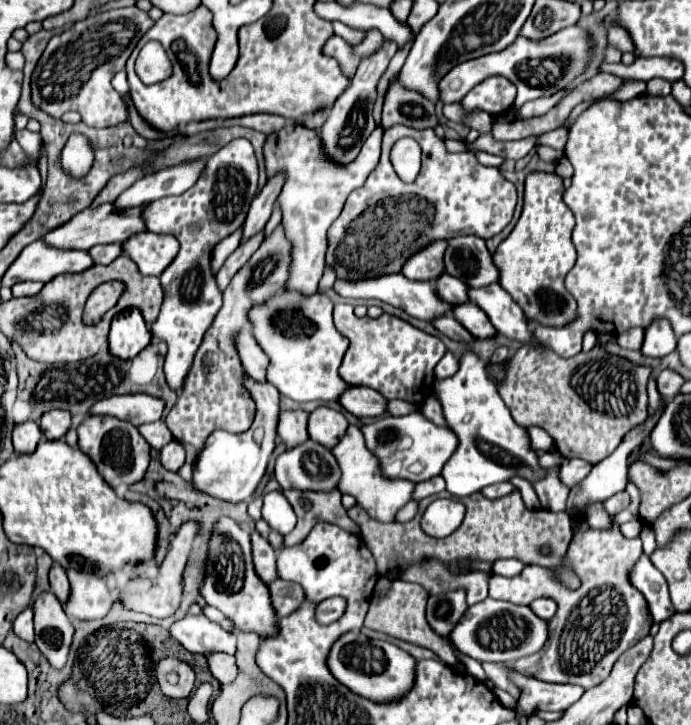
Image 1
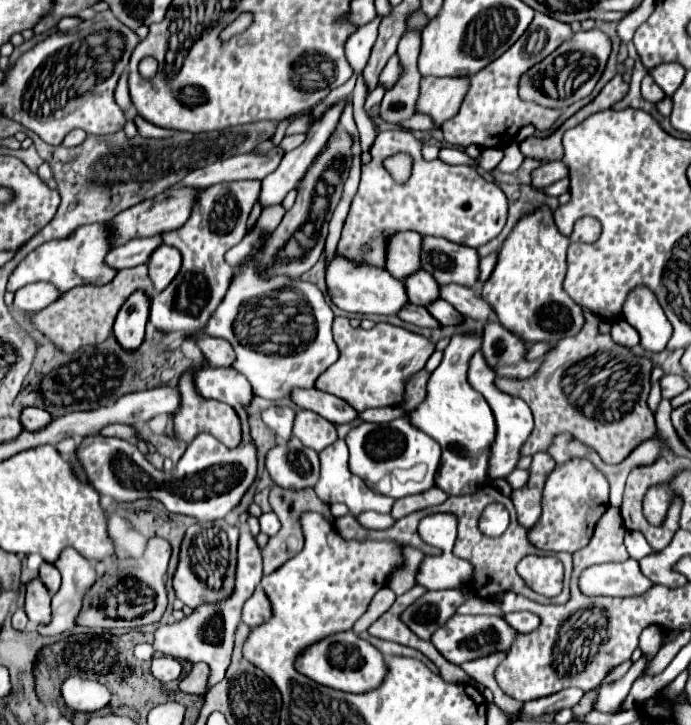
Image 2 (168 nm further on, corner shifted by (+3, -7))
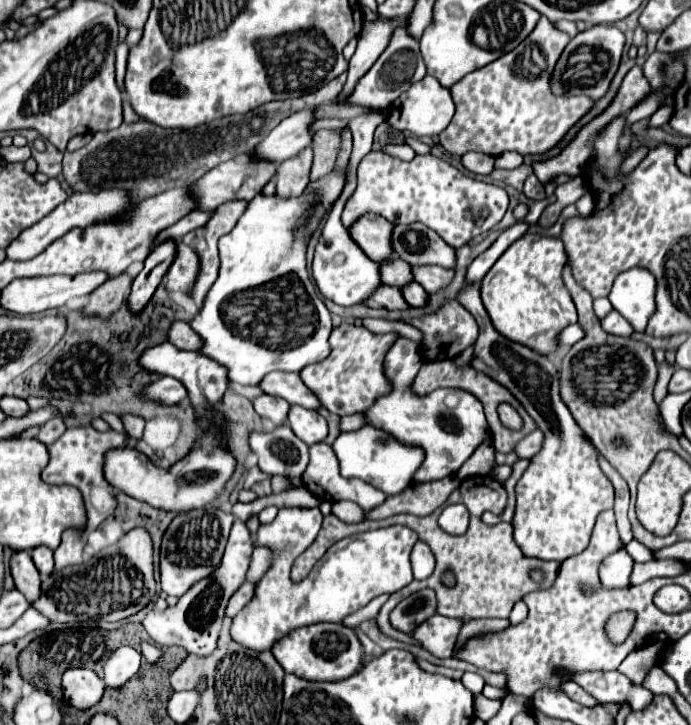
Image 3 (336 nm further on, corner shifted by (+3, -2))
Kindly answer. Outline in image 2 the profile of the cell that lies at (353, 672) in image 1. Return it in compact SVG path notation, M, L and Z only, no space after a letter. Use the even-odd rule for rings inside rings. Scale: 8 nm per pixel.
M350 630L332 634L326 640L320 640L306 648L296 662L296 668L322 686L330 686L334 690L344 690L350 694L366 694L370 690L376 690L388 674L388 664L382 652Z

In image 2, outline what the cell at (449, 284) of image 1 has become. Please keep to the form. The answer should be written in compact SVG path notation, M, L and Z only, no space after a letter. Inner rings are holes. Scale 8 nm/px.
M418 270L404 284L406 284L406 292L408 292L408 298L412 300L412 304L428 306L428 304L436 302L436 298L440 298L440 286L436 284L434 276L426 270Z

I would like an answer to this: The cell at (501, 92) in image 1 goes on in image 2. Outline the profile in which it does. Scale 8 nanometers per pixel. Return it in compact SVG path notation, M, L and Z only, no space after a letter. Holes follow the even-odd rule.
M536 12L528 30L516 40L516 44L508 48L508 52L504 52L498 60L488 64L478 74L470 76L470 90L460 106L460 112L440 126L444 132L444 140L452 146L462 148L466 148L468 144L478 144L480 148L498 148L514 140L518 130L526 124L534 124L538 130L548 130L560 116L560 110L522 102L518 98L518 78L522 72L526 72L526 68L546 58L570 36L572 36L570 24L556 22L552 16Z

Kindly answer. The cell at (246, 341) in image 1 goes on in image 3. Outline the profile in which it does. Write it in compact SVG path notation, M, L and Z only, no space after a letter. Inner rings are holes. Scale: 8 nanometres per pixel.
M176 321L170 327L168 341L172 345L176 345L178 349L184 349L184 351L198 351L198 347L202 345L200 343L200 337L192 331L192 327L186 321Z

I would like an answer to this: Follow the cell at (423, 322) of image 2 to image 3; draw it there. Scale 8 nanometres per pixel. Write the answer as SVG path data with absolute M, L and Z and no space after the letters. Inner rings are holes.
M380 285L380 291L372 293L372 299L366 299L364 305L368 307L386 307L386 309L408 309L408 303L404 301L398 287Z

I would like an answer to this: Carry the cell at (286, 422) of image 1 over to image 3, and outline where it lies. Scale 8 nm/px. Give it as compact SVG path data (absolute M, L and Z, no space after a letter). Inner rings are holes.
M260 395L260 397L252 399L252 405L260 417L270 419L274 425L282 425L286 421L288 409L290 409L290 405L284 399L270 397L270 395Z

